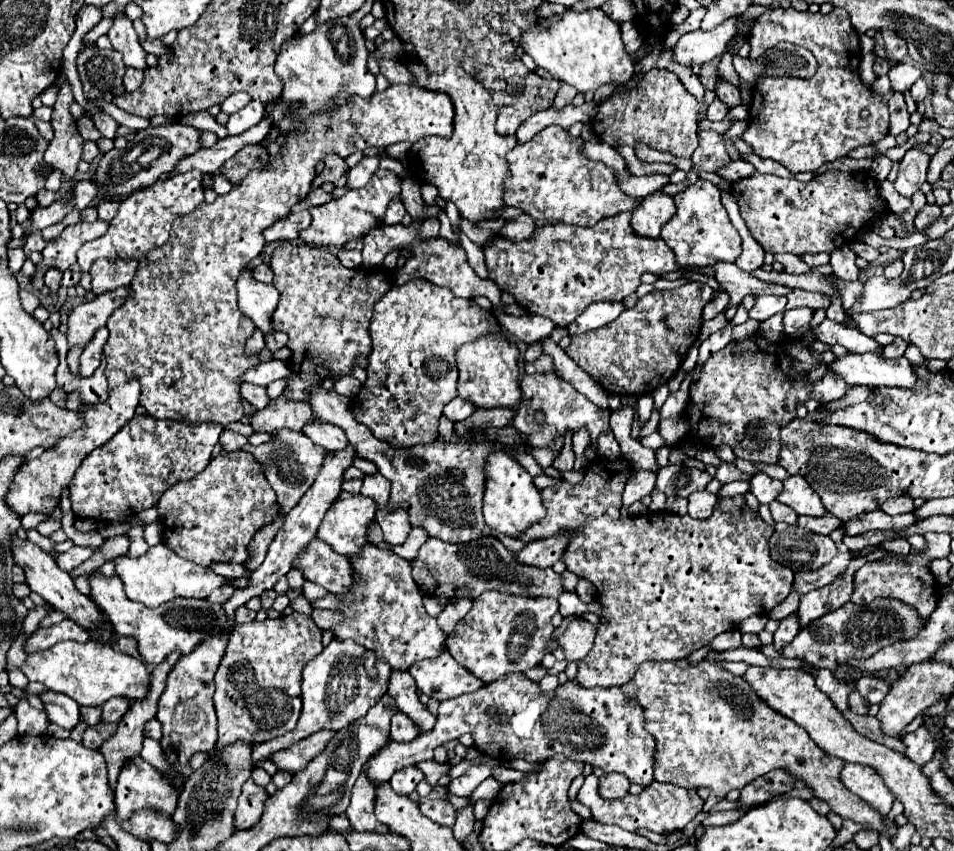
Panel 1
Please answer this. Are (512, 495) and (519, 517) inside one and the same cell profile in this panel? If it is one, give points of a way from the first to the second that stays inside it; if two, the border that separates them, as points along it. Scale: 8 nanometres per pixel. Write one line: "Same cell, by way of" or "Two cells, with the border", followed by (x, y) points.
Same cell, by way of (519, 505)

